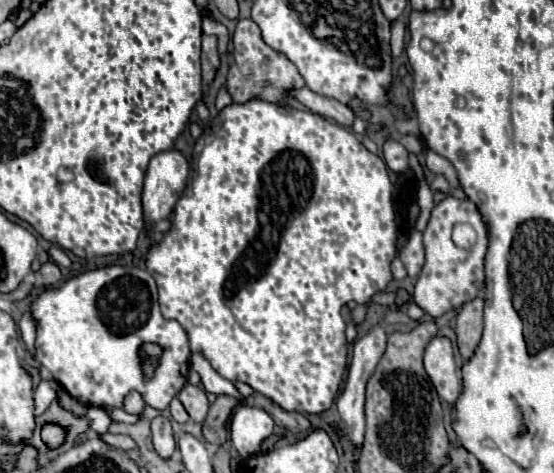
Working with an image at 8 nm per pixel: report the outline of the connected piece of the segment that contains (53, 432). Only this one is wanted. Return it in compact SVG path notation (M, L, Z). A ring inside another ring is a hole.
M43 423L43 427L41 427L41 439L43 439L43 443L49 449L61 447L65 443L65 437L67 437L67 429L65 427L55 425L55 423Z

